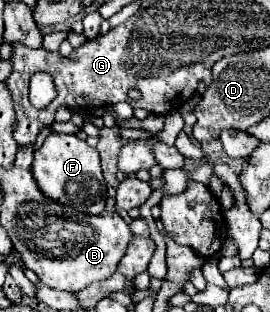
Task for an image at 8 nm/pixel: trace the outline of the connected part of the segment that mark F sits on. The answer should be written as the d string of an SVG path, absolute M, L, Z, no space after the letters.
M51 133L45 143L35 151L31 171L45 197L61 205L71 205L77 211L85 211L89 215L99 215L105 209L107 185L101 175L99 153L95 147L87 145L87 141L81 141L77 135Z

